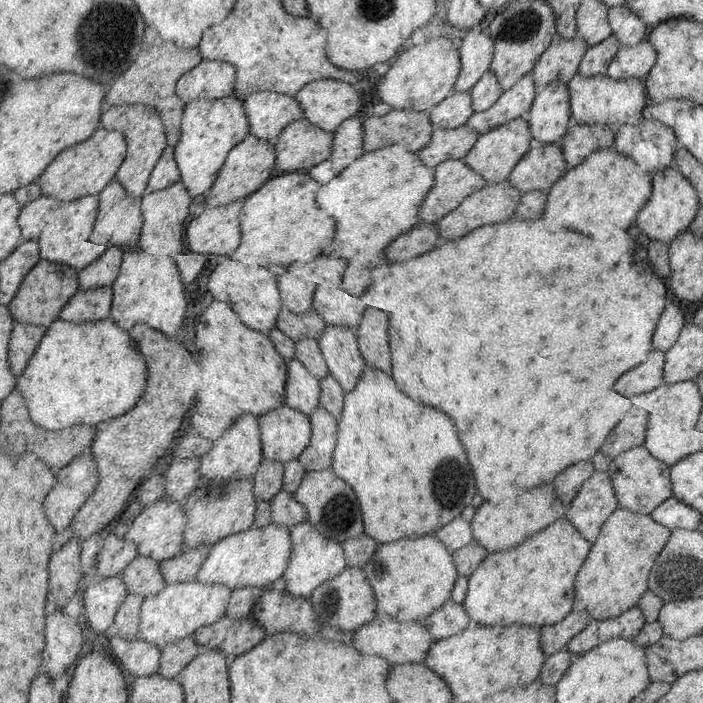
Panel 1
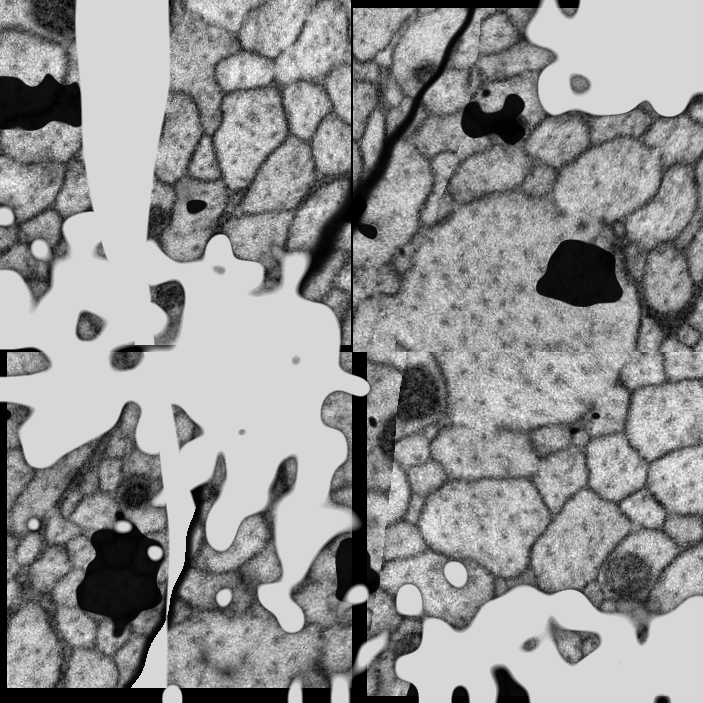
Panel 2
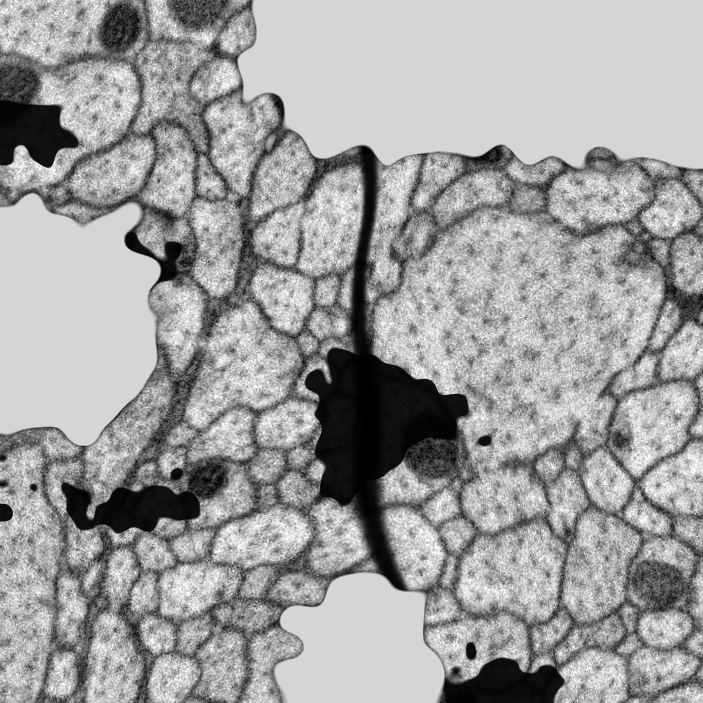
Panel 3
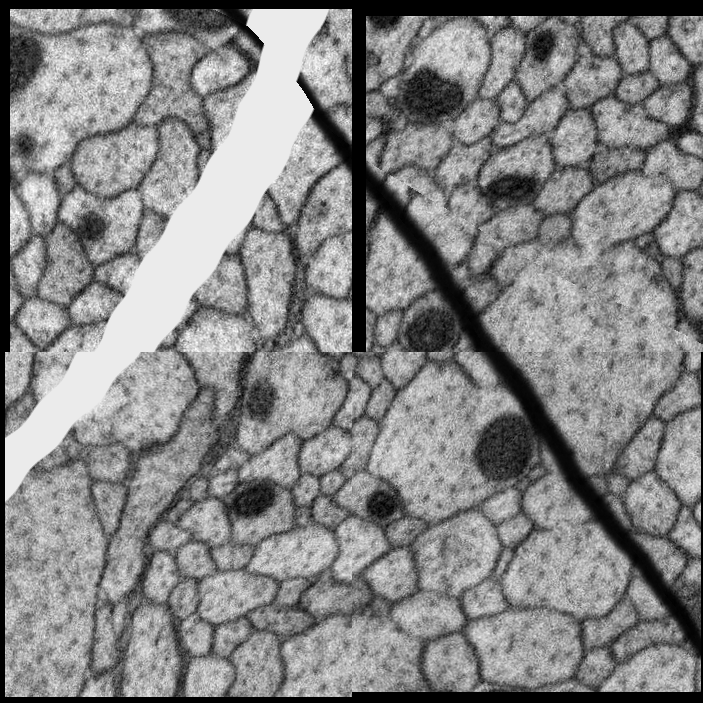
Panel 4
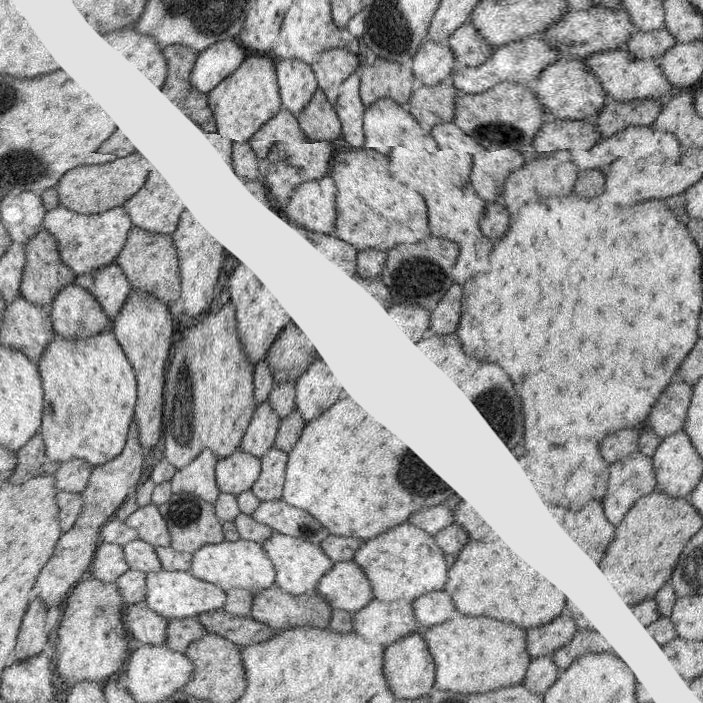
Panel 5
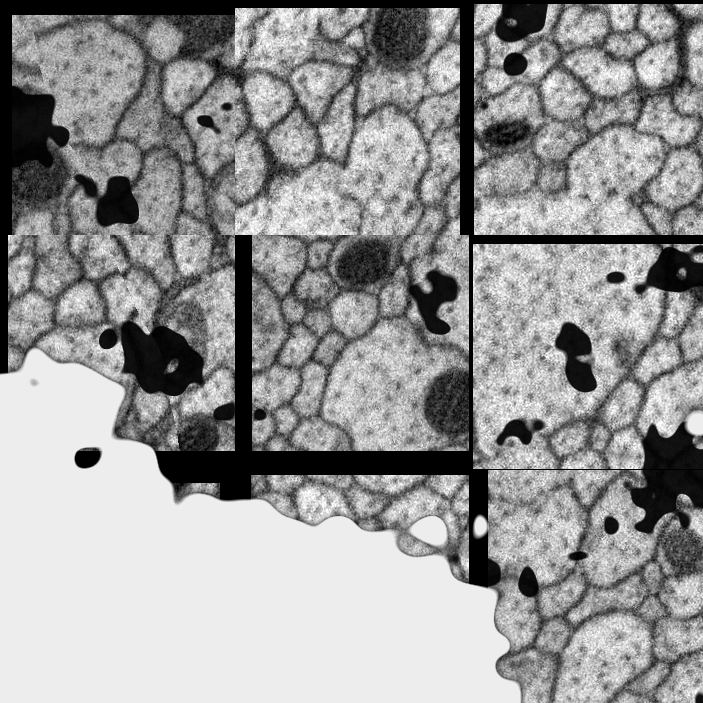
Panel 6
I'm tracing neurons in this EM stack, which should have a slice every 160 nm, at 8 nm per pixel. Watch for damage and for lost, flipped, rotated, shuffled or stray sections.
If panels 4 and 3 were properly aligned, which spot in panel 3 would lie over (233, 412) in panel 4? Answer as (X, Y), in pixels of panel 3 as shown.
(180, 384)

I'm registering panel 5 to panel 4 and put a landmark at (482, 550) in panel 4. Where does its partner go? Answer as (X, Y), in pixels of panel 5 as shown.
(423, 564)

